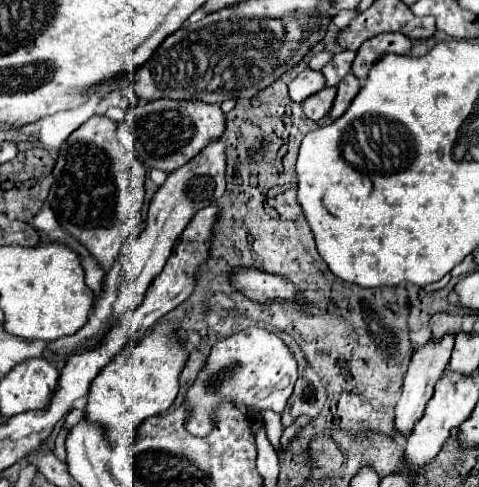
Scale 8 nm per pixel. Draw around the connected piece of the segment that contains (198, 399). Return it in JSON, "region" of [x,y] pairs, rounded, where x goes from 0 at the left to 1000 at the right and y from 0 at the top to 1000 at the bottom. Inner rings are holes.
{"region":[[[547,674],[497,682],[443,710],[422,760],[413,764],[413,776],[384,813],[397,834],[384,875],[405,895],[434,895],[447,883],[447,858],[463,825],[534,838],[539,846],[572,842],[585,850],[597,838],[618,776],[618,739],[601,710],[576,686]]]}

